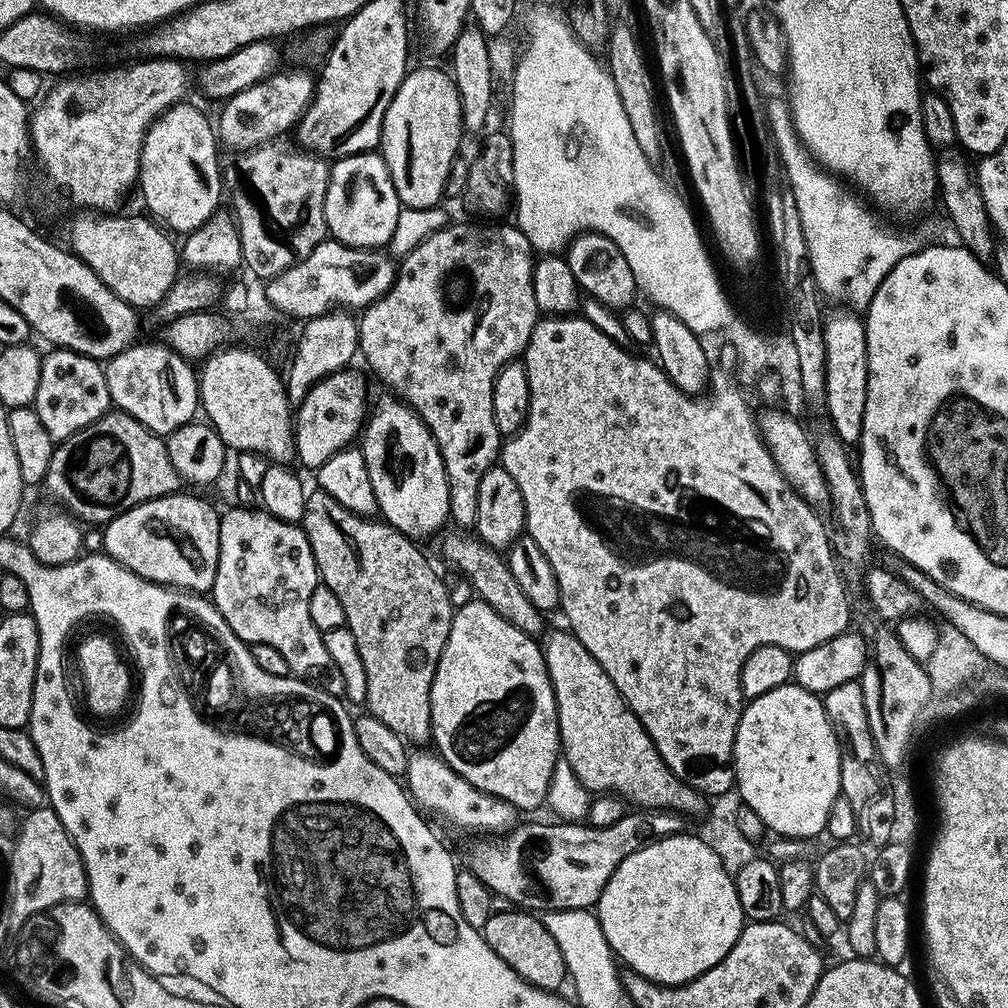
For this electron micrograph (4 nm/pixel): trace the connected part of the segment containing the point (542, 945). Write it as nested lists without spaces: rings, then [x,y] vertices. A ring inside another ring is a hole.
[[[528,910],[512,911],[516,912],[493,911],[482,930],[484,940],[492,946],[494,954],[498,954],[498,958],[505,960],[523,980],[535,982],[540,986],[552,986],[555,980],[562,978],[564,980],[566,971],[562,951],[559,950],[555,938],[544,928],[542,920],[524,912]],[[512,934],[514,934],[514,944],[508,944]]]

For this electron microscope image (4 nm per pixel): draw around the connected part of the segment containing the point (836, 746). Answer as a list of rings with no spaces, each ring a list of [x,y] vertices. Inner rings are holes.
[[[789,682],[778,686],[774,690],[770,690],[766,694],[759,696],[757,700],[748,700],[744,713],[740,715],[740,725],[736,731],[736,741],[734,742],[734,750],[732,751],[732,764],[736,770],[735,787],[740,788],[740,796],[743,803],[750,809],[754,810],[754,814],[758,814],[758,818],[762,818],[765,829],[776,831],[775,835],[780,838],[809,838],[808,836],[816,836],[819,832],[823,833],[827,826],[827,820],[830,818],[830,810],[834,805],[834,800],[841,796],[840,794],[840,753],[842,751],[842,741],[833,728],[832,723],[828,721],[827,714],[824,713],[824,702],[819,695],[808,692],[802,685]]]

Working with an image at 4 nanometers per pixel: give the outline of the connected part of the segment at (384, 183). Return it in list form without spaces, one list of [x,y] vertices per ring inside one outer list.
[[[379,151],[344,156],[331,165],[325,196],[325,222],[329,233],[340,243],[365,250],[383,249],[392,239],[394,226],[398,226],[401,207],[394,182]]]

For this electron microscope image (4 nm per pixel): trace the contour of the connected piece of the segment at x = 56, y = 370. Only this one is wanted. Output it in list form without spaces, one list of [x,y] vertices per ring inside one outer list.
[[[68,348],[50,351],[41,359],[38,390],[35,391],[32,407],[53,441],[59,442],[105,416],[112,403],[104,367],[99,361]]]

